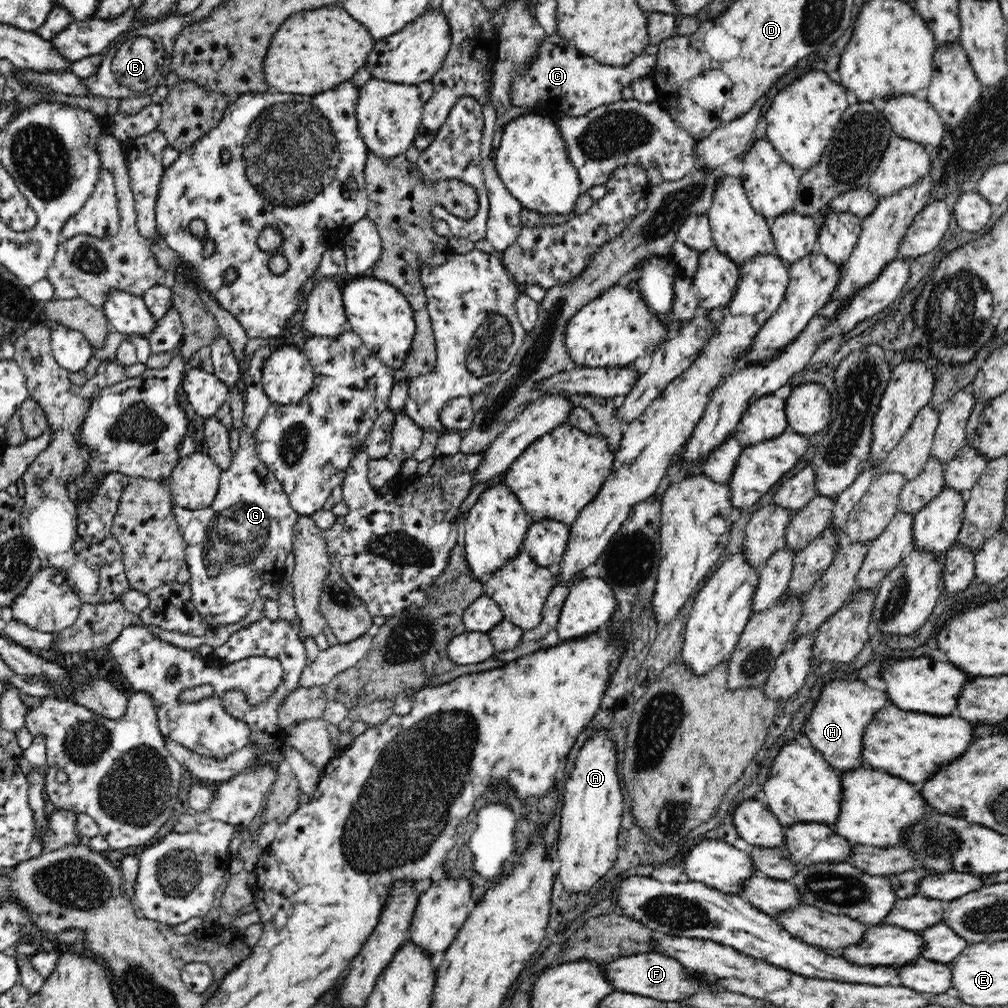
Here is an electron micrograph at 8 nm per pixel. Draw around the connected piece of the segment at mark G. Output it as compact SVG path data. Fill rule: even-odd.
M262 344L254 352L245 378L244 430L239 449L228 470L221 472L219 490L212 505L200 510L173 508L186 543L190 577L190 604L206 623L219 630L245 619L264 585L280 585L286 556L292 552L294 529L300 514L290 505L281 482L258 458L254 435L272 404L262 387L262 370L272 348Z

